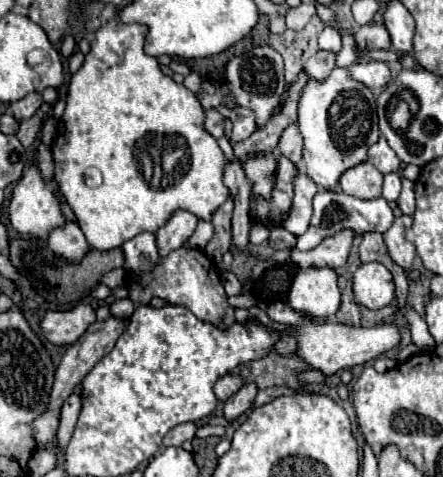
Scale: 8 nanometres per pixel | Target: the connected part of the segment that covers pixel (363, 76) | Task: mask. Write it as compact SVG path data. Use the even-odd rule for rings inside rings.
M359 61L349 67L353 79L367 87L385 87L391 81L391 73L383 61Z

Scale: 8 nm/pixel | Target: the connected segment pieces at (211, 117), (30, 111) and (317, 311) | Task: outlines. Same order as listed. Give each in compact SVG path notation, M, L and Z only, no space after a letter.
M207 109L205 111L205 129L215 137L219 139L223 135L223 121L225 117L217 111L217 109Z
M31 93L31 95L27 95L27 97L23 97L23 99L15 101L15 103L11 103L9 107L11 107L15 119L23 121L23 119L33 117L35 111L41 107L41 103L43 103L43 97L39 93Z
M331 267L299 269L289 289L289 305L313 319L327 319L337 313L341 293L337 273Z

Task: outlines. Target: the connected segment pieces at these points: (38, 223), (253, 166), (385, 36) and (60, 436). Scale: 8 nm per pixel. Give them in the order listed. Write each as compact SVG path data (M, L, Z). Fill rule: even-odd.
M31 165L23 177L19 179L19 183L15 185L13 189L13 197L11 197L11 205L9 205L9 221L11 225L19 231L19 233L25 233L25 235L35 235L35 237L41 237L41 239L47 239L49 231L59 227L65 217L61 213L61 207L59 207L59 197L55 195L57 191L57 183L45 183L39 175L39 169L37 165Z
M259 155L259 157L251 157L249 161L243 163L245 175L251 181L251 191L259 193L263 197L269 197L271 189L273 189L273 173L277 167L277 155Z
M367 23L367 25L361 25L357 31L355 31L355 39L361 47L367 47L367 49L389 49L391 47L391 39L389 39L389 33L385 29L383 23Z
M71 395L63 409L61 409L61 425L59 425L59 431L57 431L57 447L59 447L59 453L63 455L65 449L67 449L67 443L73 435L73 429L75 429L75 423L77 423L77 417L79 417L79 411L81 411L81 397L79 395Z

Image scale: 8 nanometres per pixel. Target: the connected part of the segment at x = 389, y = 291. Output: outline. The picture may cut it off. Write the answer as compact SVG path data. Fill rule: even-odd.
M363 263L353 275L353 293L355 301L369 309L389 305L395 299L391 271L381 263Z

